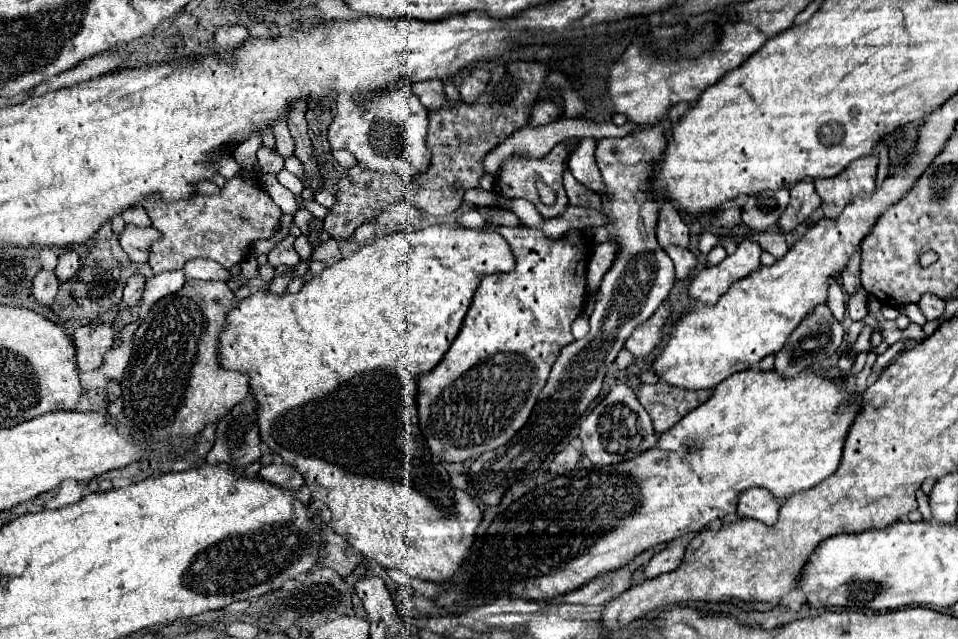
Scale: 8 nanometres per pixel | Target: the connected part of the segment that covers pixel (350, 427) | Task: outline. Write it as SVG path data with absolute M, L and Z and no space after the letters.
M431 226L425 230L415 232L395 232L387 234L383 238L377 238L371 244L363 244L357 252L353 252L347 258L341 258L339 262L327 266L321 274L313 276L307 284L301 286L295 294L281 294L275 296L265 290L257 290L255 294L241 300L229 314L227 324L223 326L223 332L219 334L219 366L225 370L237 370L249 376L251 396L257 400L257 426L259 426L259 438L261 442L279 454L285 464L291 464L297 468L297 472L305 478L307 488L311 490L311 502L323 502L329 512L331 520L327 526L333 528L335 534L343 536L357 552L363 556L375 560L377 564L385 568L397 568L413 578L429 580L429 582L441 582L453 576L463 560L467 558L467 552L471 544L475 542L475 528L481 522L481 510L471 500L469 494L459 492L441 464L435 464L431 460L431 452L423 440L421 428L419 428L419 416L417 416L417 376L427 374L431 368L435 368L445 352L449 350L451 342L457 338L461 322L471 306L471 298L479 286L479 280L485 274L495 272L509 272L515 268L515 258L511 254L511 248L497 232L481 232L481 230L467 230L467 228L445 228L445 226Z

